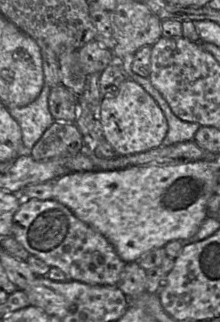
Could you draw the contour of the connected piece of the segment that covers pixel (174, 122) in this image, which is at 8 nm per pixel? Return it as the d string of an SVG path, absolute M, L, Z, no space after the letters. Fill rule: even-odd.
M129 69L129 78L140 84L157 102L165 114L168 122L168 133L162 146L171 146L176 143L194 140L196 132L201 125L197 123L186 122L178 118L172 111L170 105L162 94L152 85L149 78L141 77Z

